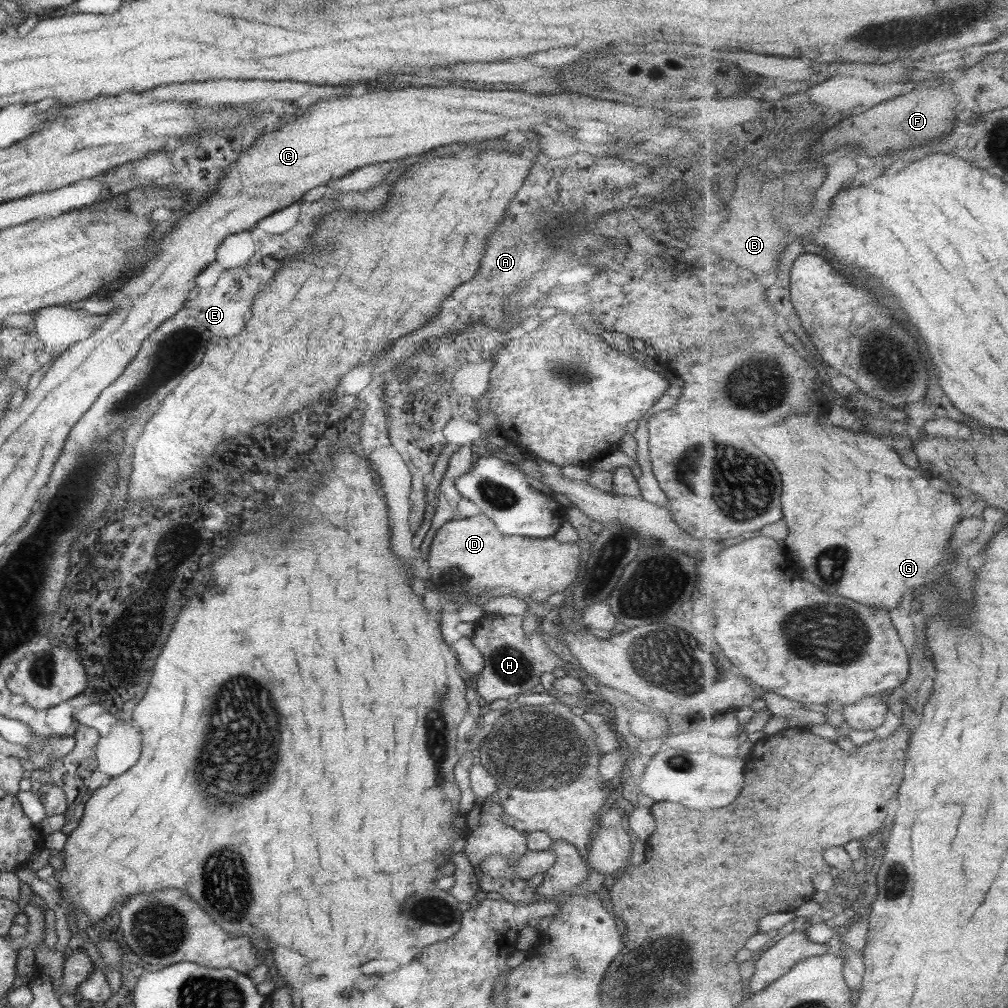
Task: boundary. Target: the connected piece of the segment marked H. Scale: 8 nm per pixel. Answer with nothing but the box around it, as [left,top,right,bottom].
[470,614,565,708]

